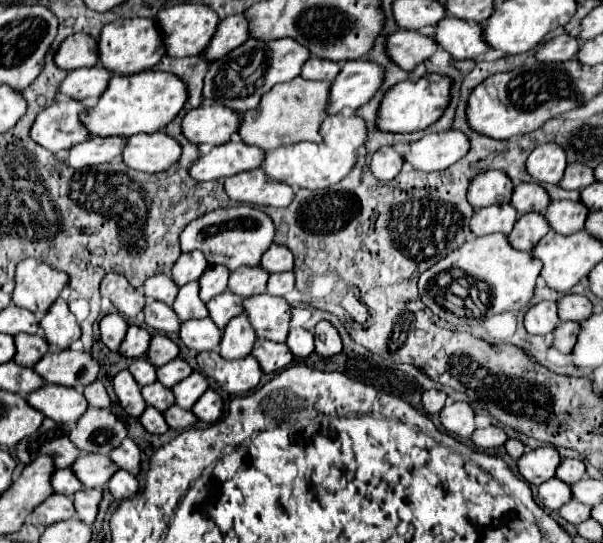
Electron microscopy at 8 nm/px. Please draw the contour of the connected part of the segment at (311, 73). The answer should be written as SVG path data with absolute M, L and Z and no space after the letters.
M311 56L303 64L299 76L303 80L323 80L323 82L331 82L331 80L335 80L337 74L339 74L339 64L335 64L331 60L319 60L319 58Z

